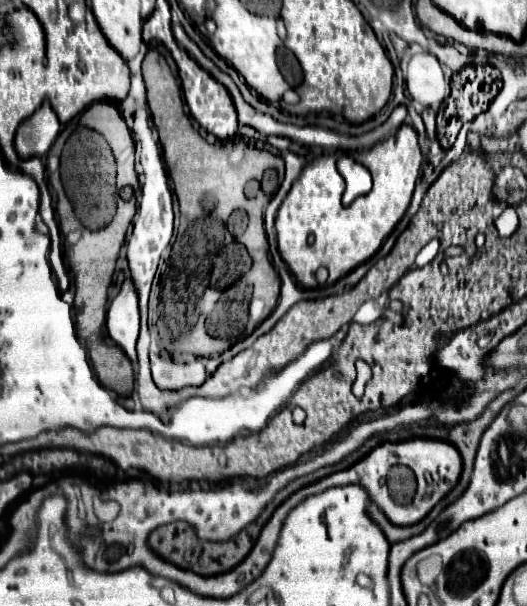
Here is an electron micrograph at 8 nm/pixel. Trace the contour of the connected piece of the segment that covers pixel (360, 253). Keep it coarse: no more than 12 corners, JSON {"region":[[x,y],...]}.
{"region":[[417,131],[355,157],[373,189],[349,207],[335,155],[305,165],[275,217],[303,287],[381,247],[411,203]]}

